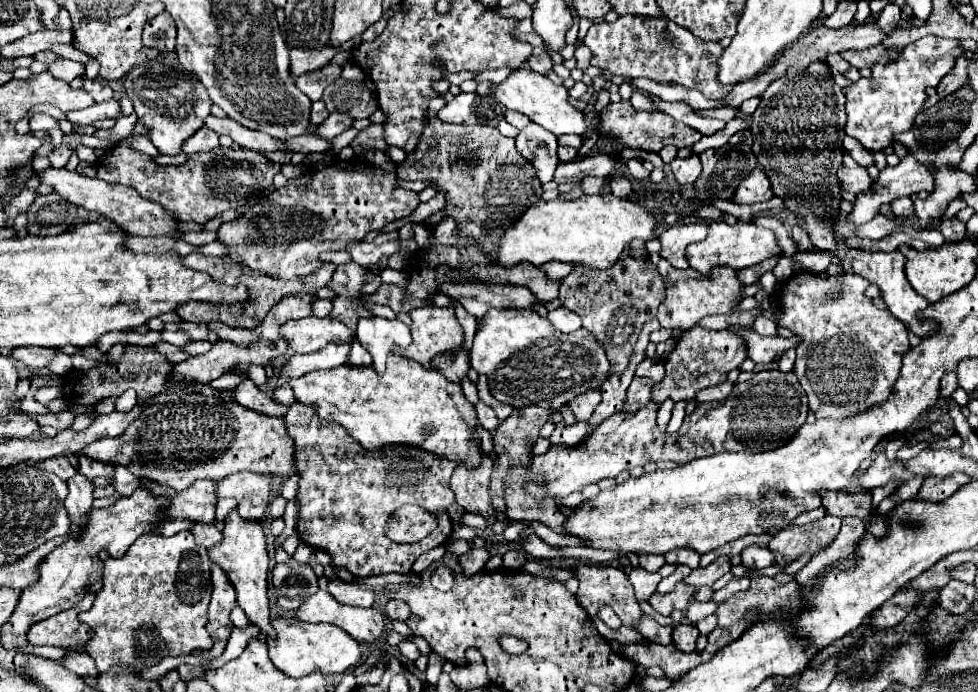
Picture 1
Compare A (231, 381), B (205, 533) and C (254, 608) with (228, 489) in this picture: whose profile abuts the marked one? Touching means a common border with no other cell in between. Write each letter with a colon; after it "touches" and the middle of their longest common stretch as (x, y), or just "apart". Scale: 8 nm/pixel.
A: apart
B: apart
C: touches (247, 519)

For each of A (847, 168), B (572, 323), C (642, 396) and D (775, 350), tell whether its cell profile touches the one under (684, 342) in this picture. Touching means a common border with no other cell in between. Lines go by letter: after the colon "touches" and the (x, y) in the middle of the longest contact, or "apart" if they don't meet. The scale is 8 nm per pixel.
A: apart
B: apart
C: touches (652, 391)
D: touches (741, 338)

